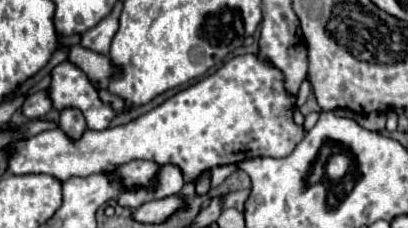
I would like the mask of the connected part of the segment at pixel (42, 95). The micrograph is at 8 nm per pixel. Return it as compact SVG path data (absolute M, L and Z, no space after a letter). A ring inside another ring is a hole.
M37 91L31 97L25 99L21 105L21 113L29 119L41 119L45 113L51 111L51 101L47 97L47 91Z

